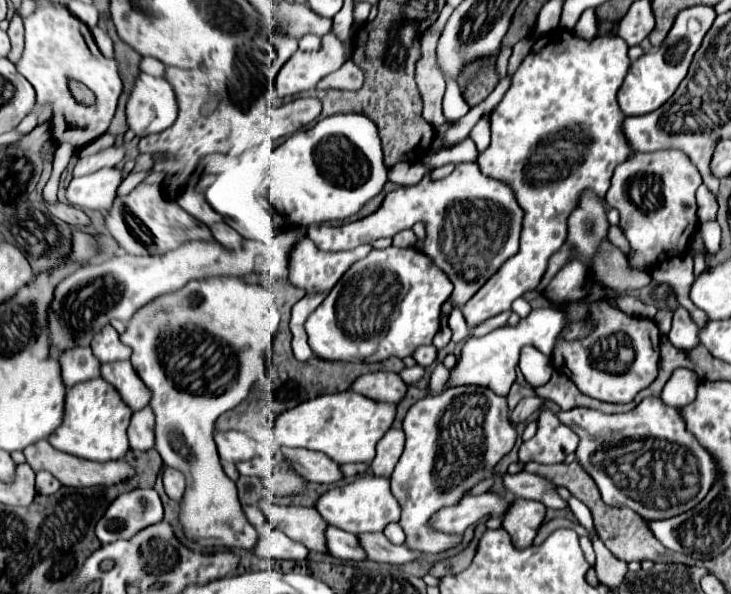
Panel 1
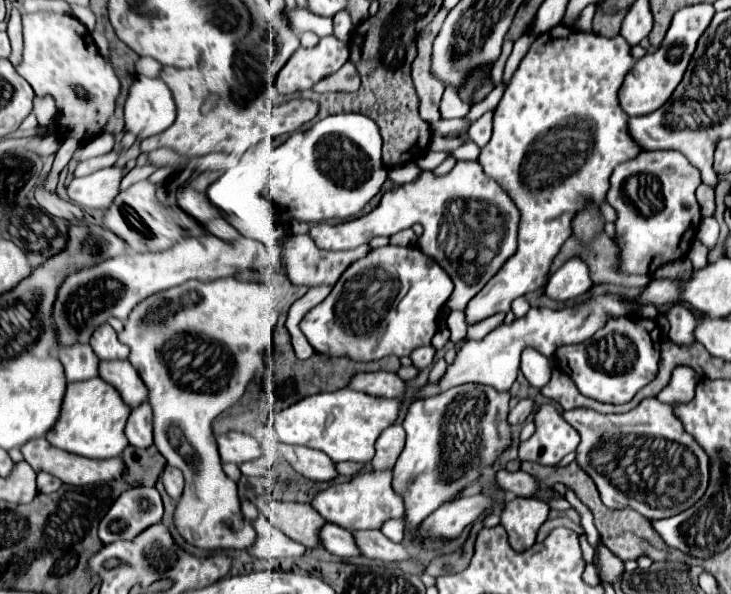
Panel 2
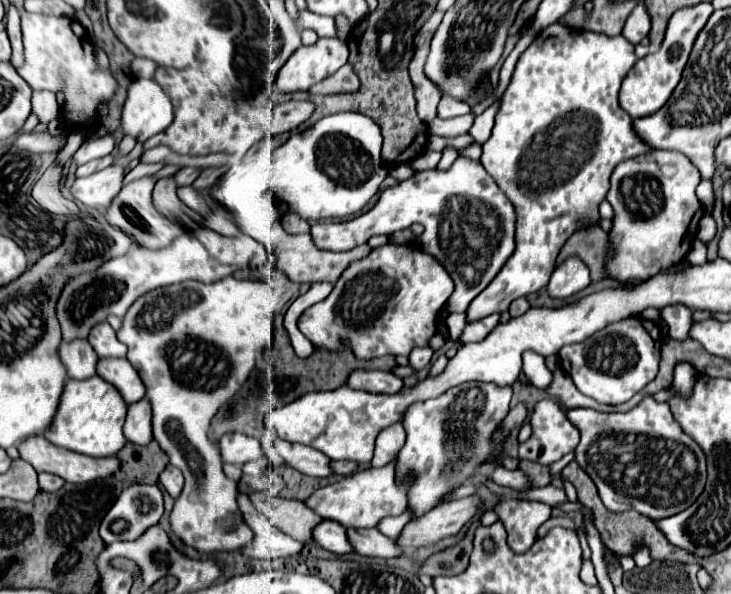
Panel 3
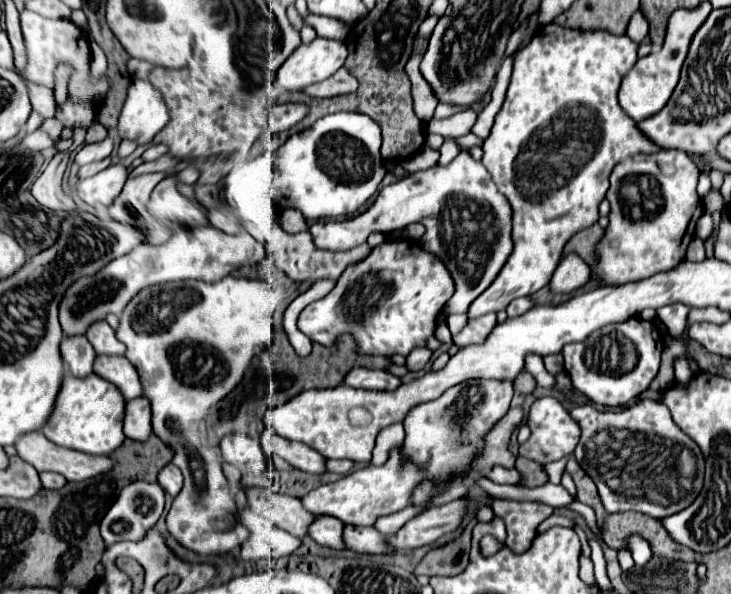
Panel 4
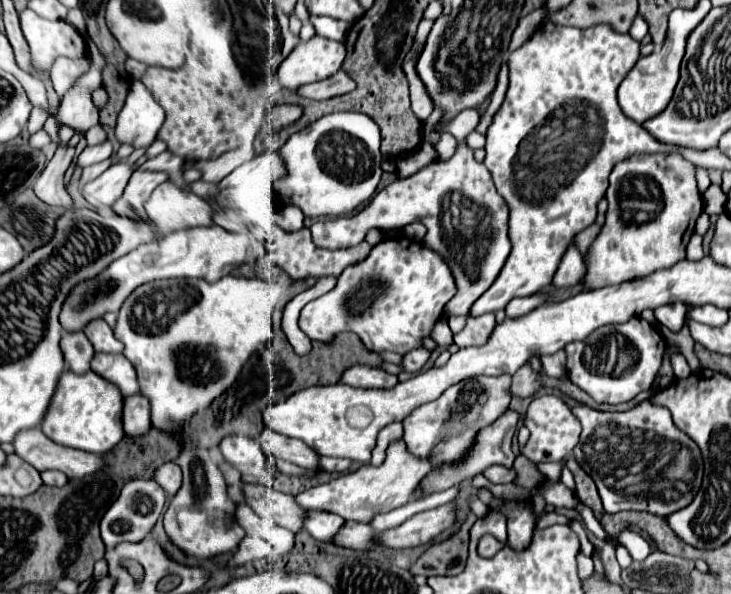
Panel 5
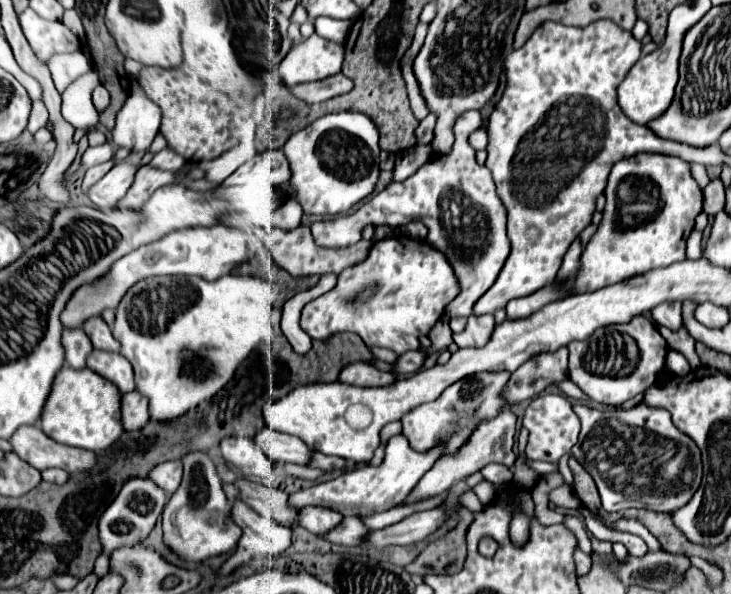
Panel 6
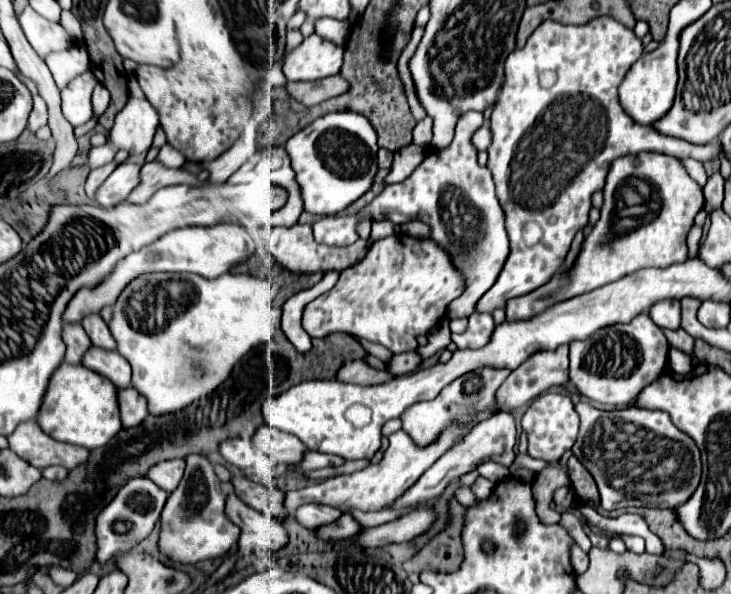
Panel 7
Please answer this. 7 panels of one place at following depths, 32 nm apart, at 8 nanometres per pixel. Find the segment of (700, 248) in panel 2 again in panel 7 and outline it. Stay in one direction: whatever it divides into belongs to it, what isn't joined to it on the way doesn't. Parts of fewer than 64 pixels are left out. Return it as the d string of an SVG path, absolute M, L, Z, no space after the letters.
M694 224L690 229L690 232L688 233L686 239L688 245L689 258L697 258L701 237L702 237L702 228Z

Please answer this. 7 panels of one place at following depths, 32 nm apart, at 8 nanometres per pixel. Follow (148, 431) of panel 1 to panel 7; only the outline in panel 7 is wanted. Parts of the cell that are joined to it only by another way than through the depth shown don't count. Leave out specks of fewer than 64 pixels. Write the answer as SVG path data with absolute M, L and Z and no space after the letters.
M134 388L118 390L118 406L120 406L120 418L124 428L136 428L148 416L146 398Z

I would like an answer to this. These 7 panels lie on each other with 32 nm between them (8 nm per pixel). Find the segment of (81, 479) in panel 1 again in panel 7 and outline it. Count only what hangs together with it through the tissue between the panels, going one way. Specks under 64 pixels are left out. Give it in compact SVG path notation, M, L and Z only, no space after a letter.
M24 422L18 430L14 430L14 434L10 434L8 442L12 452L40 470L48 466L64 466L66 470L74 470L90 460L90 450L54 442L54 438L42 432L38 422Z

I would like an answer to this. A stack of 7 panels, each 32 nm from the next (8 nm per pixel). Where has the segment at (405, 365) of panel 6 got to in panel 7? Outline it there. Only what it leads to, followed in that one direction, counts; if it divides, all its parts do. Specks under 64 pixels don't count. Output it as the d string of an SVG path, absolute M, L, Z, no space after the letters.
M406 352L406 354L396 354L390 362L388 362L388 372L392 376L404 376L404 374L412 374L414 370L418 370L422 362L422 356L418 352Z

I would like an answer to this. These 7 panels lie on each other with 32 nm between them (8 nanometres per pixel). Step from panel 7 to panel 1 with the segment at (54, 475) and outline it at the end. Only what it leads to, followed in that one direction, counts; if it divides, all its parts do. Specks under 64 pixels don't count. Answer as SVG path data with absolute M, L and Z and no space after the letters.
M46 470L36 472L36 492L38 494L46 494L46 496L56 494L60 490L60 486L62 484L50 472L46 472Z

